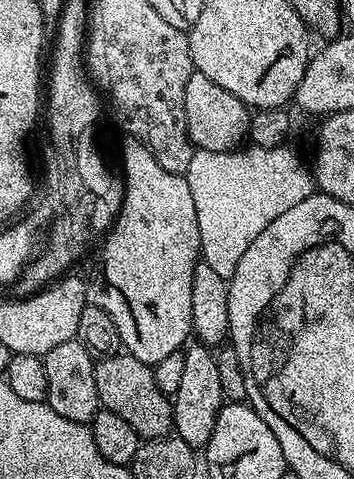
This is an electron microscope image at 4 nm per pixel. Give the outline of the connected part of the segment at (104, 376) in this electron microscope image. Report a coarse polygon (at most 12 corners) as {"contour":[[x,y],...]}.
{"contour":[[127,351],[96,361],[101,406],[142,439],[173,432],[153,366]]}

